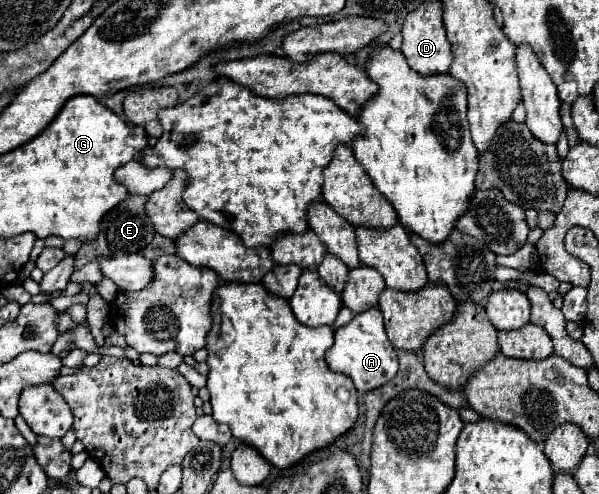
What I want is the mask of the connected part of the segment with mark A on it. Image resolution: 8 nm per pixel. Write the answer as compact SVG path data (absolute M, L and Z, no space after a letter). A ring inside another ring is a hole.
M377 307L355 315L349 325L335 329L335 343L327 351L325 359L335 373L347 375L355 383L359 393L367 393L389 383L399 371L395 347L387 339L387 333L383 327L383 315Z

